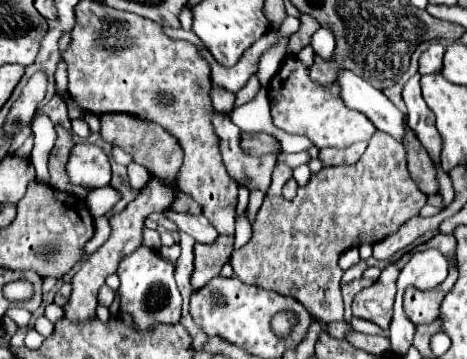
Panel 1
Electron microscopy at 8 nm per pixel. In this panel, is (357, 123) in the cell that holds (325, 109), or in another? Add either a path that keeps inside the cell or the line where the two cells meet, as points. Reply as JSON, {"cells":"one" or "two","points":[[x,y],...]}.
{"cells":"one","points":[[338,123]]}

